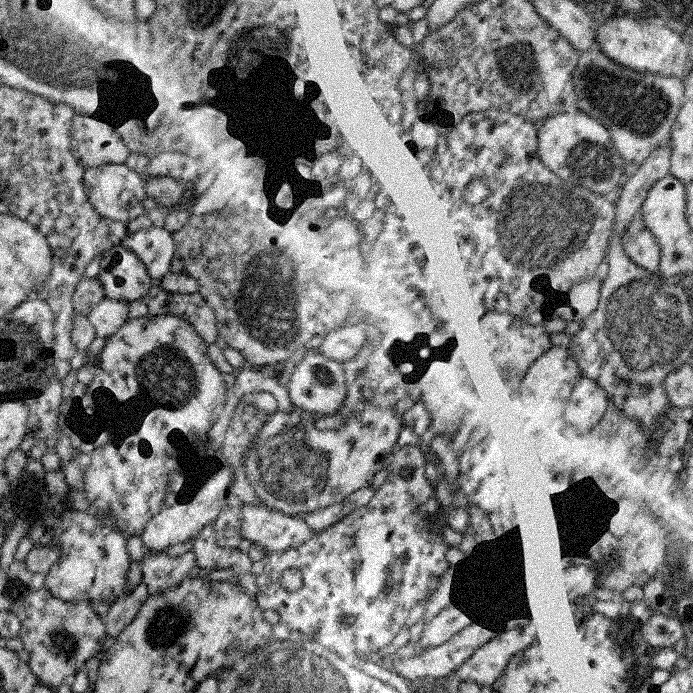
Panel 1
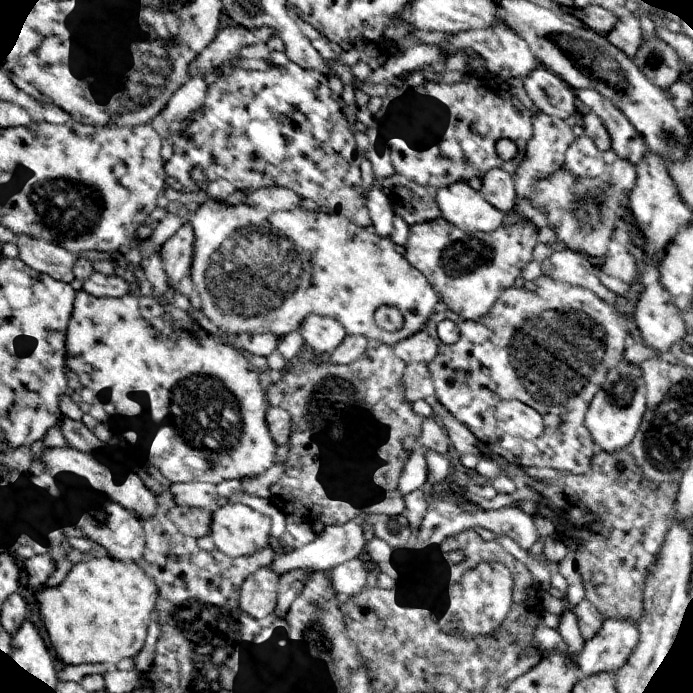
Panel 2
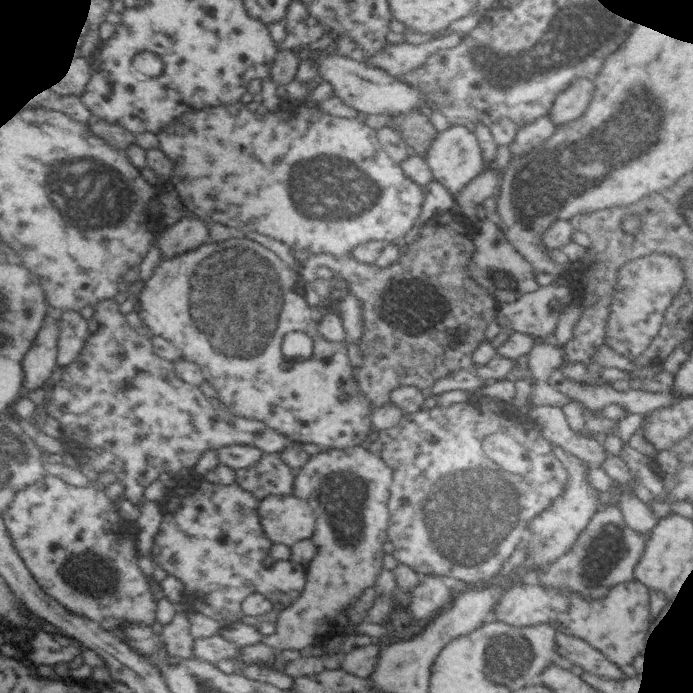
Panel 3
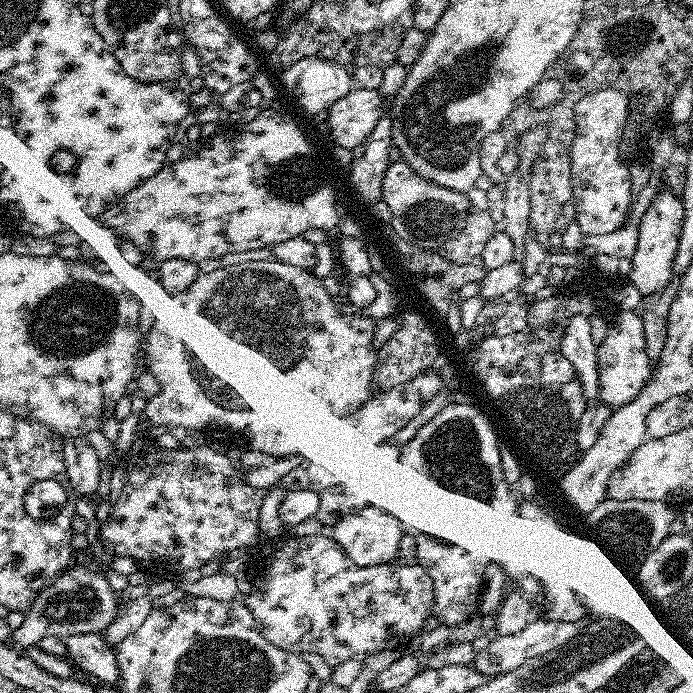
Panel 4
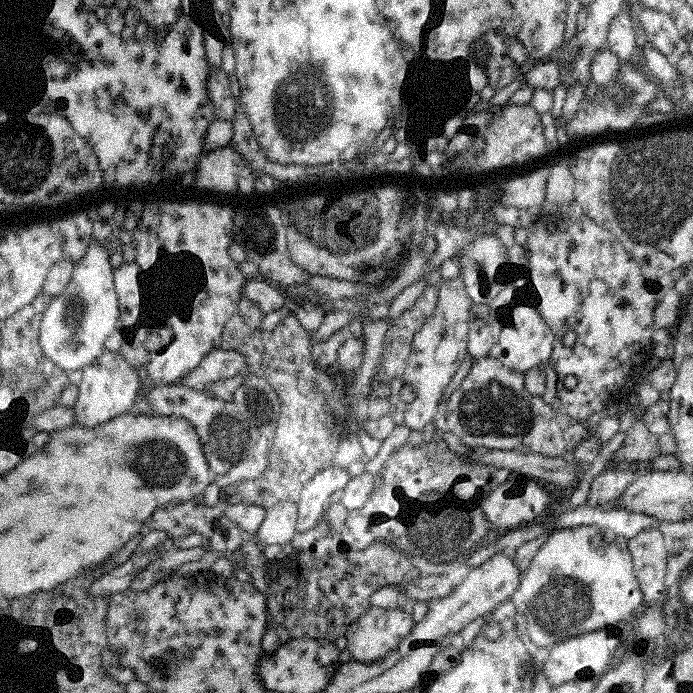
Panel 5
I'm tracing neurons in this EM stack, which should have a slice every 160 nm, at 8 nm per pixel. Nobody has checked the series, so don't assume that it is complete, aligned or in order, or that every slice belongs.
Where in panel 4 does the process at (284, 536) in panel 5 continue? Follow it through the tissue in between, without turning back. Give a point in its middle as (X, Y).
(499, 282)

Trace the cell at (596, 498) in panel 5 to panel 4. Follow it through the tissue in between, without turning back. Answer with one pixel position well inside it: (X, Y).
(514, 614)

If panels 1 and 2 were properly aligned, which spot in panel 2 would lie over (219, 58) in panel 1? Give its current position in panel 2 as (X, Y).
(420, 664)

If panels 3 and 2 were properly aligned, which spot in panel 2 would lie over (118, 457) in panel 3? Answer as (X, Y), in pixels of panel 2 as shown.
(315, 96)

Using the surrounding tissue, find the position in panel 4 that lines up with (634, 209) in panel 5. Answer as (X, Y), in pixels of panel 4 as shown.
(244, 655)

